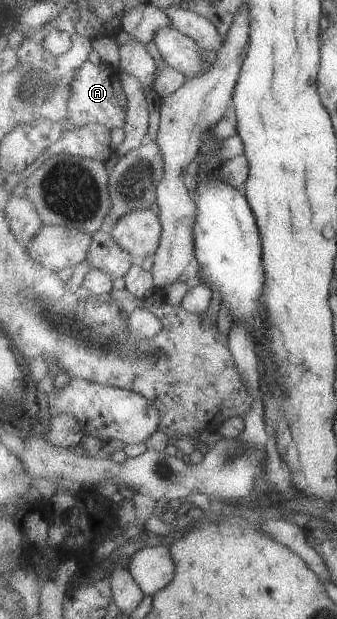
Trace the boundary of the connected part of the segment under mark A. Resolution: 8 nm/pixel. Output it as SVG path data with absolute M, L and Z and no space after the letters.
M87 61L75 79L71 82L70 98L68 101L69 117L73 118L73 125L103 124L112 131L126 126L129 102L127 91L122 84L123 72L108 62L96 64Z

